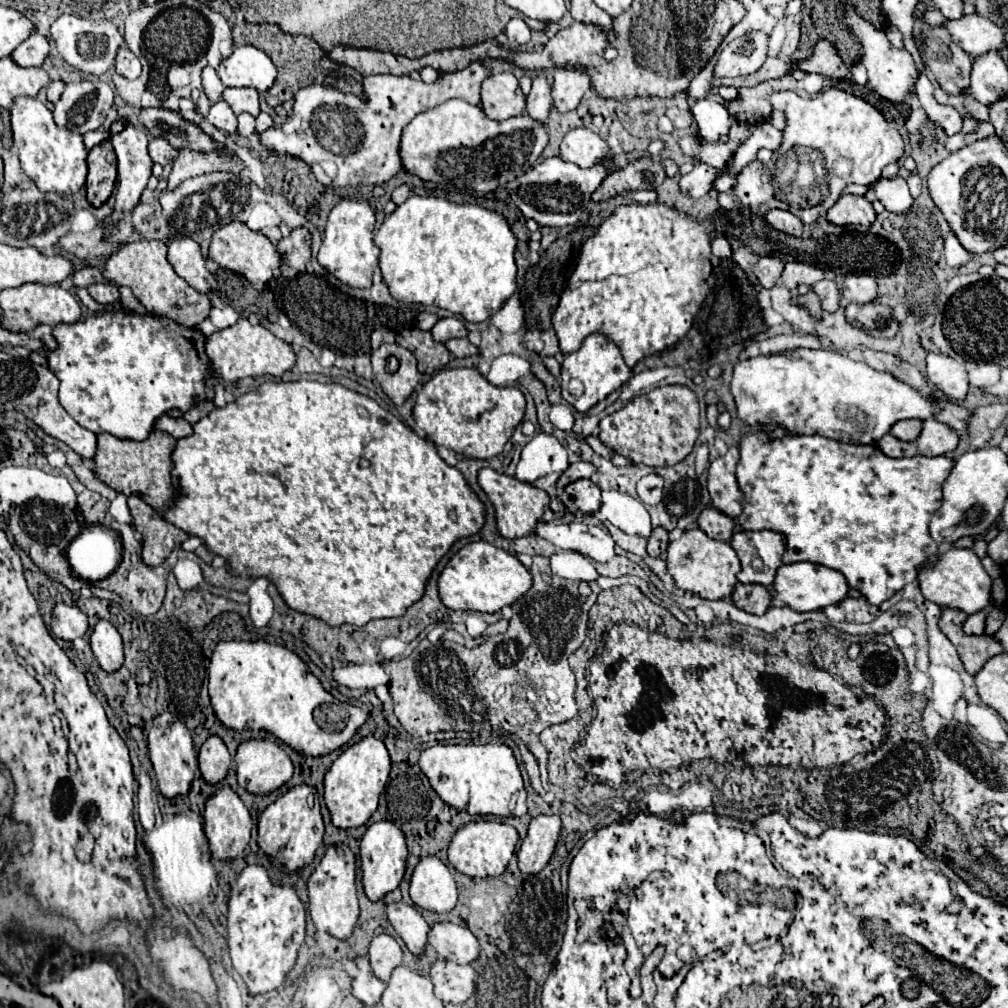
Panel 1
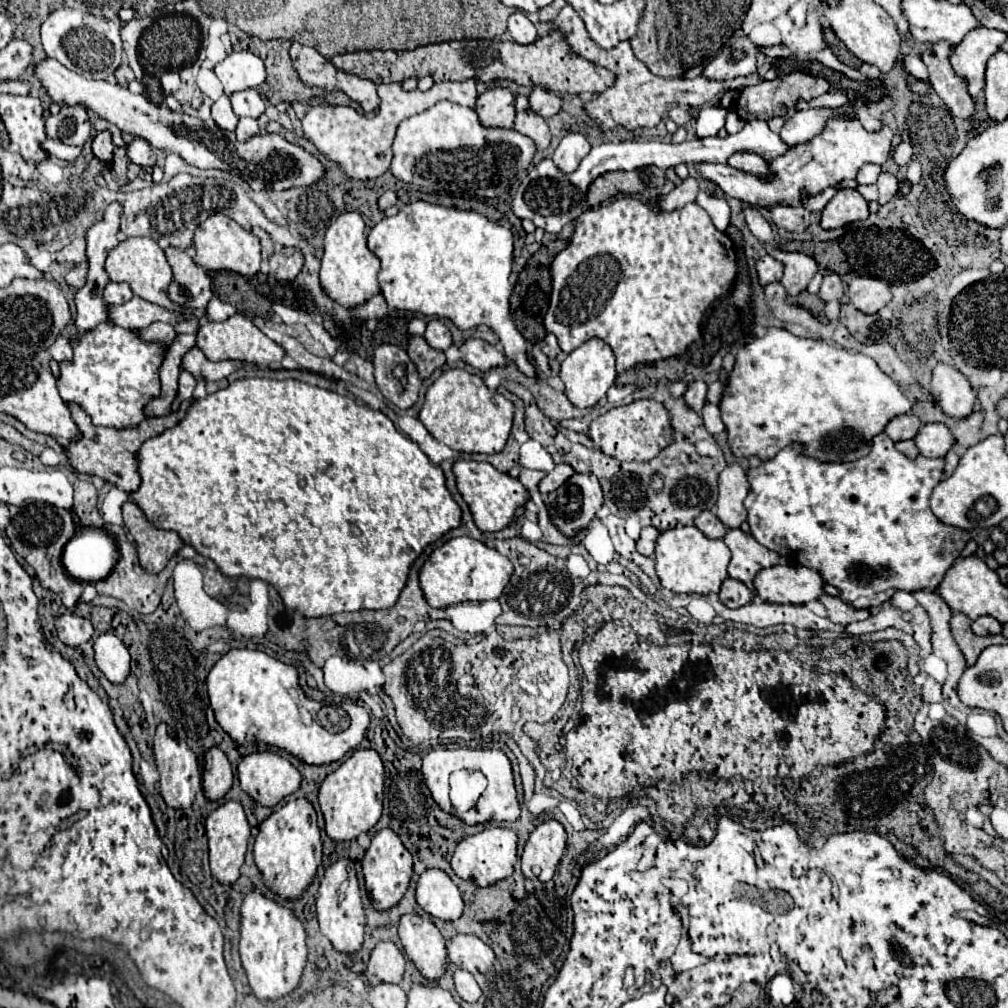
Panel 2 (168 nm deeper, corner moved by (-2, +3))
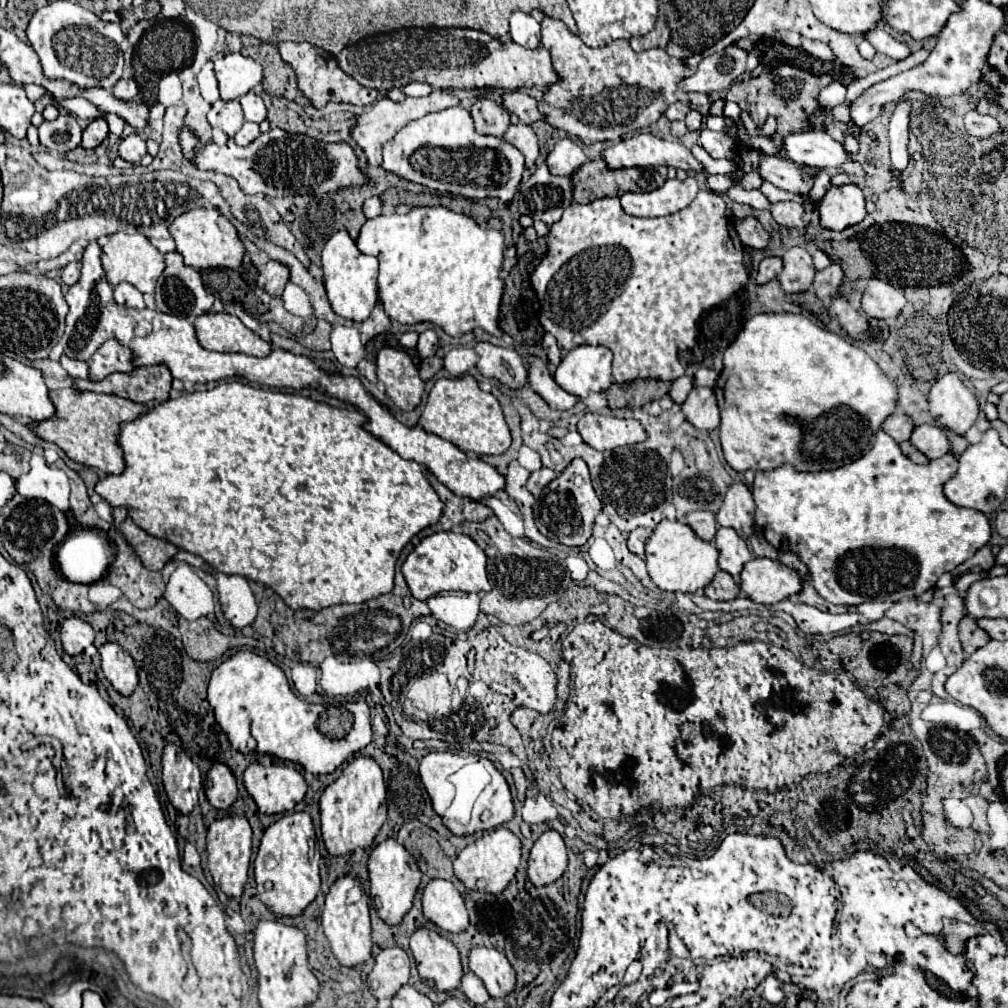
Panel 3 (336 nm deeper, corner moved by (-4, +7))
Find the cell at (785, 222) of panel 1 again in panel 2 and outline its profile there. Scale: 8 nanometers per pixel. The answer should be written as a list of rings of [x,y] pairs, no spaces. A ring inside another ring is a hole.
[[[774,205],[770,209],[772,223],[786,231],[804,231],[810,225],[810,213],[798,205]]]

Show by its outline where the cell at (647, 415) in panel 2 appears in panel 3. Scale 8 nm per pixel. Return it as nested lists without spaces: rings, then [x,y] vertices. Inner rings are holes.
[[[586,413],[578,421],[578,433],[598,451],[612,451],[616,447],[634,445],[648,439],[648,433],[638,419],[598,413]]]

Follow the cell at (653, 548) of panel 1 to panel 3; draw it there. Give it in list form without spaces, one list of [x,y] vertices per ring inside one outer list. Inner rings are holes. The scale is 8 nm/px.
[[[644,527],[634,529],[634,531],[630,533],[630,537],[628,537],[628,549],[630,549],[632,553],[636,553],[638,557],[644,557],[644,547],[646,547],[650,535],[652,535],[650,529],[644,529]]]

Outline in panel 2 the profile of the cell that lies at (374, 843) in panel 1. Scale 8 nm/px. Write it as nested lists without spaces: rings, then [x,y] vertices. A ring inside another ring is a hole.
[[[380,829],[376,837],[372,839],[370,849],[366,851],[366,857],[362,861],[364,877],[366,877],[366,889],[372,899],[374,909],[386,911],[398,905],[398,901],[404,897],[410,879],[412,879],[412,855],[408,849],[402,845],[398,835],[392,829]]]

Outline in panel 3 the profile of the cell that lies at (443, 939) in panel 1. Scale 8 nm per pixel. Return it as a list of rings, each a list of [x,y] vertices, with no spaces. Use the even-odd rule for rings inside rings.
[[[472,947],[468,955],[468,967],[484,981],[492,997],[504,997],[514,989],[514,969],[508,959],[494,947]]]

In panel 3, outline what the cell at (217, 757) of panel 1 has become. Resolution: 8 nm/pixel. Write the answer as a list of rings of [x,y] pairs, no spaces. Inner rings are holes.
[[[224,763],[212,765],[212,769],[208,771],[204,789],[206,789],[206,797],[208,797],[210,805],[216,809],[228,809],[238,797],[236,779],[234,779],[230,767]]]

